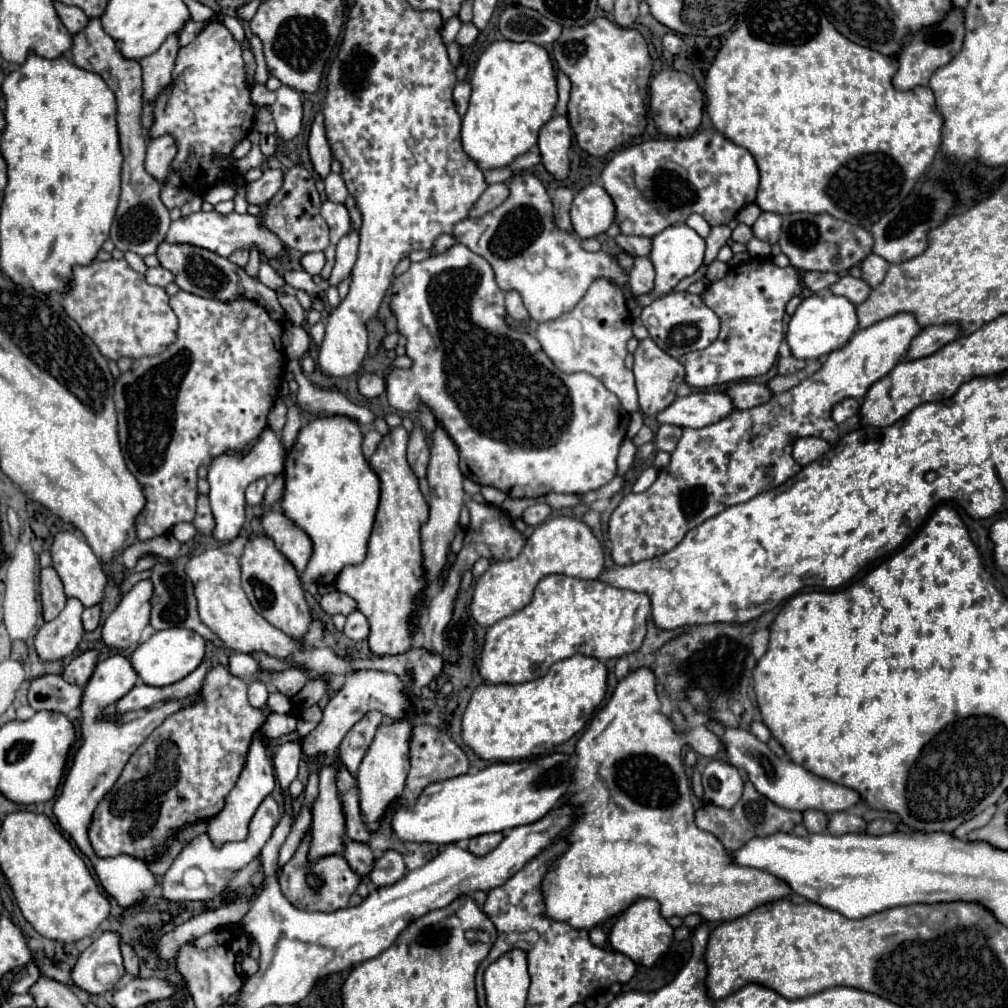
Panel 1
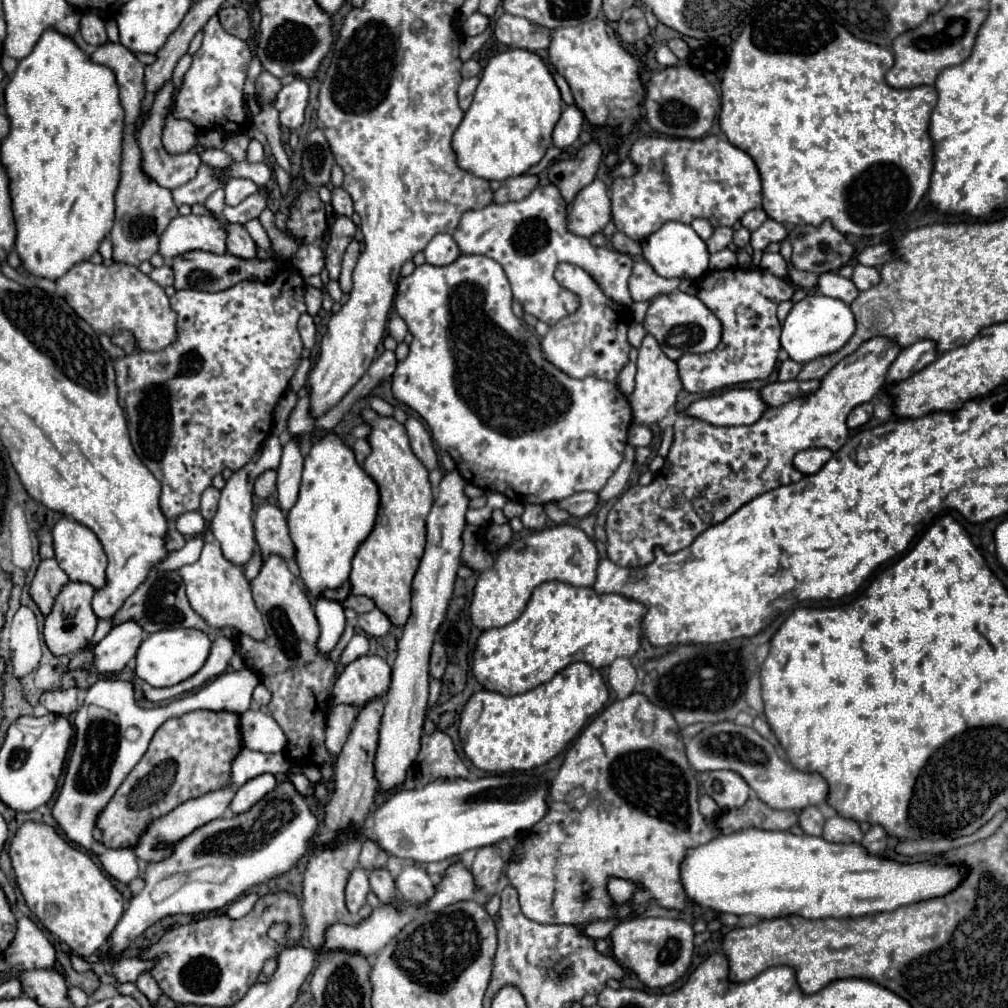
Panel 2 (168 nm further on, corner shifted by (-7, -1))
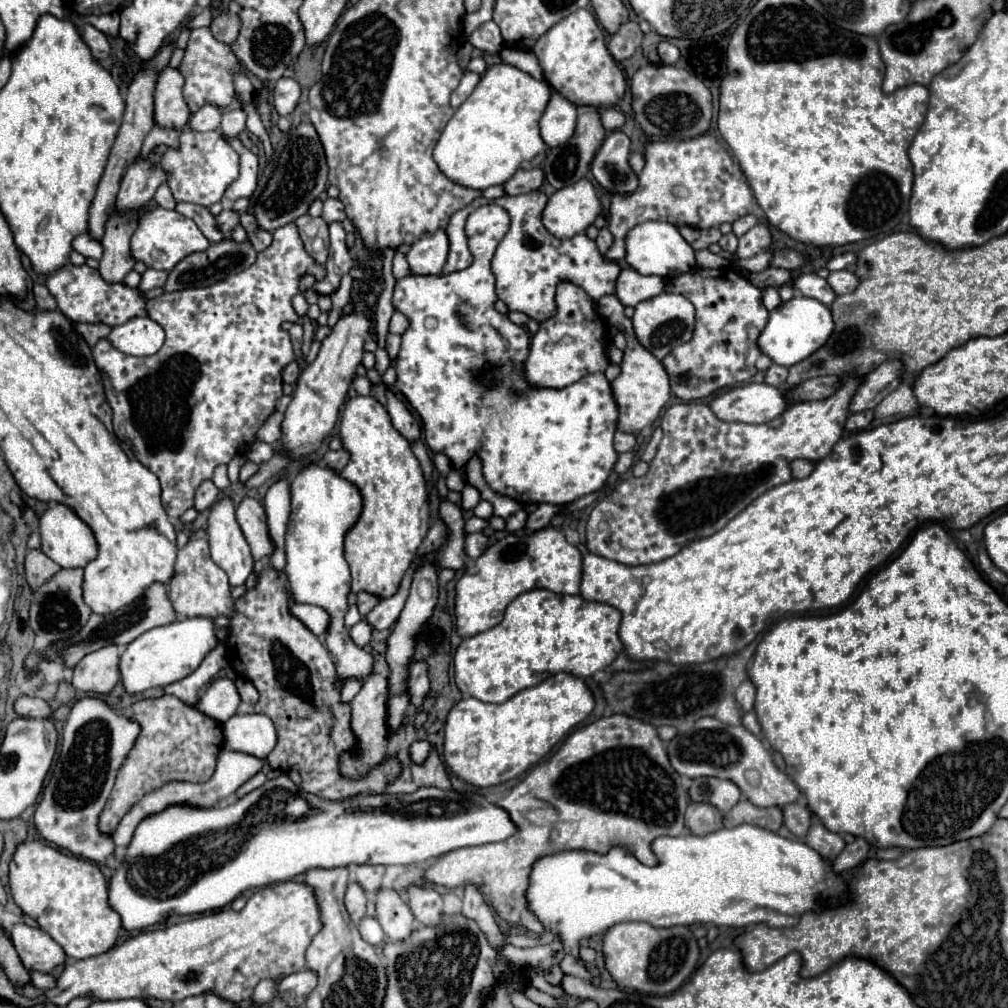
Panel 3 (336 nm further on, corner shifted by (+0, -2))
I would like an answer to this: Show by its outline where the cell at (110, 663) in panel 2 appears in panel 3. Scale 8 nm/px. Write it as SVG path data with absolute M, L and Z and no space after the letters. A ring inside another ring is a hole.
M106 645L94 653L88 653L76 667L72 685L76 691L106 695L120 679L120 649L118 645Z

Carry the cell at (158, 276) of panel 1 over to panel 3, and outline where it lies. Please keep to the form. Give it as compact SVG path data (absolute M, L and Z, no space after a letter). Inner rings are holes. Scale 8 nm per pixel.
M148 269L148 271L142 275L140 289L142 289L142 291L150 291L150 289L154 289L154 287L164 287L164 283L166 283L166 277L168 277L168 273L166 273L166 271Z

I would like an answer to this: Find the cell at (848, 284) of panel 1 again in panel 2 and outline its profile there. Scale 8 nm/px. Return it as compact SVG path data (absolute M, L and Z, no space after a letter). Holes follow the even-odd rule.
M825 272L819 276L817 280L817 290L823 294L823 296L829 296L829 298L837 298L845 304L851 304L859 290L855 288L855 284L843 276L839 276L837 272Z

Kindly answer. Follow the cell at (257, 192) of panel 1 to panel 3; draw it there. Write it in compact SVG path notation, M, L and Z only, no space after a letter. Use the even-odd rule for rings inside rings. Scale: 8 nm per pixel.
M222 209L222 213L216 217L218 227L224 231L224 235L230 235L234 227L240 225L240 213L234 209Z

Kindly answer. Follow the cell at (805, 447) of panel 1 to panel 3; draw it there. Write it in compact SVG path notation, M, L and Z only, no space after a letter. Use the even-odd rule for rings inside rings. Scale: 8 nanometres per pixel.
M794 459L790 463L790 471L792 471L794 479L804 479L804 477L808 477L814 471L814 463L806 461L806 459Z

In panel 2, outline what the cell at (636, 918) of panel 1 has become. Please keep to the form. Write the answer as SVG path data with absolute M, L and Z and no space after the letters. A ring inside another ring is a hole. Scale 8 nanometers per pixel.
M637 918L619 922L611 932L615 960L639 976L649 988L665 988L683 978L691 966L695 932L691 924L671 918Z

